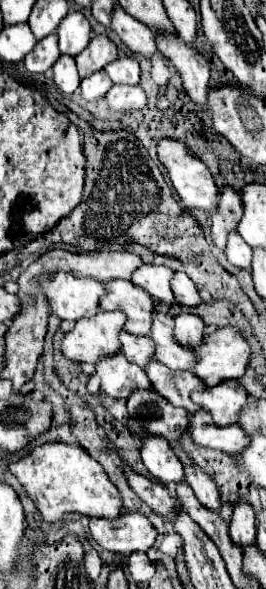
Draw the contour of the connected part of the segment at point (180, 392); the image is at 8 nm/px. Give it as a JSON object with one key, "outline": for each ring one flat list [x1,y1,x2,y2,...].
{"outline":[[152,360,144,370,152,382,152,388,160,392,166,400,170,400,170,404,182,406,190,414,200,410,200,406,192,402,190,394,194,390,204,390,204,382,198,380,192,372,164,368,164,364,160,364,158,360]]}

